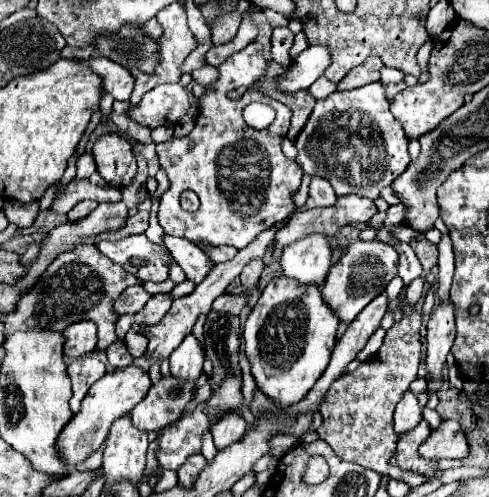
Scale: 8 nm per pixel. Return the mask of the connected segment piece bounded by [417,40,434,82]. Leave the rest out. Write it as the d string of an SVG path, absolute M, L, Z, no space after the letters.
M427 40L426 43L418 50L417 59L422 71L420 78L418 78L418 82L424 82L424 80L428 78L428 59L433 47L434 42L432 40Z

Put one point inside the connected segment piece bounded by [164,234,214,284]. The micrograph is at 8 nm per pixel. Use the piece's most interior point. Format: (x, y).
(192, 260)

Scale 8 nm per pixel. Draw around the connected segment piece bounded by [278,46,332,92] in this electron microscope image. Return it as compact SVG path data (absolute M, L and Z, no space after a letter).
M324 46L306 48L296 58L290 72L280 76L280 80L278 80L280 88L286 90L286 92L296 92L296 90L310 88L312 82L316 82L324 74L324 70L328 68L330 58L332 58L332 54Z

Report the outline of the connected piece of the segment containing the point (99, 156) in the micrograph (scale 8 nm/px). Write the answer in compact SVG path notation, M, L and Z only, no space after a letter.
M104 134L92 146L100 176L116 188L124 188L136 174L132 144L118 134Z

